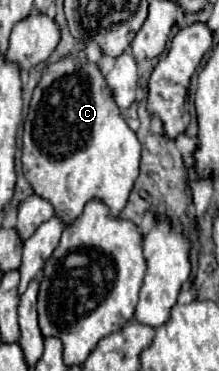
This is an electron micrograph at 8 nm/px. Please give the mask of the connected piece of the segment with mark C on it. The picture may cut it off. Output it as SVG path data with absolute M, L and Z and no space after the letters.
M75 51L59 59L57 63L49 63L41 79L33 91L31 103L29 103L29 113L25 119L25 131L23 131L23 173L27 181L33 185L33 191L47 201L51 201L55 215L49 221L41 223L35 233L23 243L23 261L21 261L21 285L19 293L23 293L29 285L31 279L35 279L45 261L53 254L53 249L57 247L65 223L73 223L75 217L81 215L85 203L89 199L101 199L109 205L113 215L119 215L121 209L127 203L127 197L133 189L133 183L139 175L139 159L141 159L141 143L135 135L135 131L129 129L129 125L123 119L121 109L117 107L111 89L107 87L105 77L101 75L97 63L91 63L85 55L85 51Z

